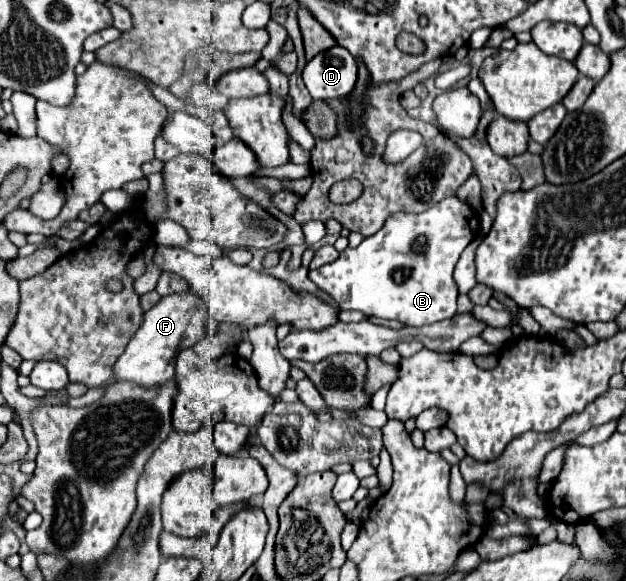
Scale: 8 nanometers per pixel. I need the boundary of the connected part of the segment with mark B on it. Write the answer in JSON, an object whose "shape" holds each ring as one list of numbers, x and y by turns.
{"shape":[[456,196,444,198,422,214,396,212,394,216,388,216,380,232,366,238,358,248,346,248,340,252,336,262,326,264,318,270,310,270,310,280,314,280,318,288,328,292,336,300,340,310,358,310,368,318,376,316,384,320,400,320,406,326,426,326,448,320,456,316,458,298,458,286,452,278,452,272,460,254,472,242,478,228,478,212]]}

